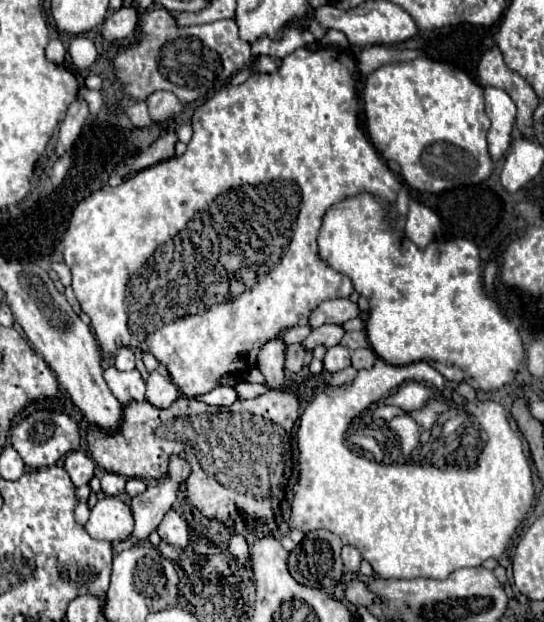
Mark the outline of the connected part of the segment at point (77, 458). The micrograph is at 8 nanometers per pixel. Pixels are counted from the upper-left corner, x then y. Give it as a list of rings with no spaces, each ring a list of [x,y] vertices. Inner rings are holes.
[[[70,452],[70,454],[66,456],[64,468],[66,468],[66,472],[70,474],[72,484],[82,486],[82,484],[88,484],[88,482],[92,480],[96,464],[94,464],[92,458],[90,458],[88,454],[84,454],[84,452]]]

